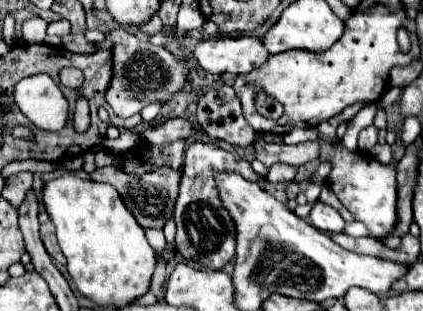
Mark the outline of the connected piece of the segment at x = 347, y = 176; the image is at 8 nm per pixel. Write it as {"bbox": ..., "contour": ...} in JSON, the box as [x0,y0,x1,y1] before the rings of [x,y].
{"bbox":[284,128,396,238],"contour":[[[294,128],[284,136],[286,144],[300,142],[318,142],[320,144],[320,162],[330,162],[332,172],[328,174],[328,186],[338,196],[338,200],[356,216],[358,222],[364,222],[374,238],[386,236],[396,226],[396,166],[382,166],[374,156],[360,150],[346,150],[338,138],[326,140],[316,128]]]}

